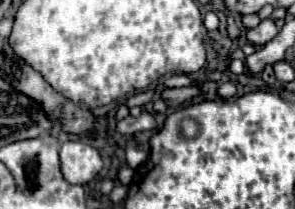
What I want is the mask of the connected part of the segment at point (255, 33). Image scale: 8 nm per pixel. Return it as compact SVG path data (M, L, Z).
M261 20L259 26L247 30L247 40L255 46L263 46L265 42L273 40L279 34L279 28L275 26L273 20Z

